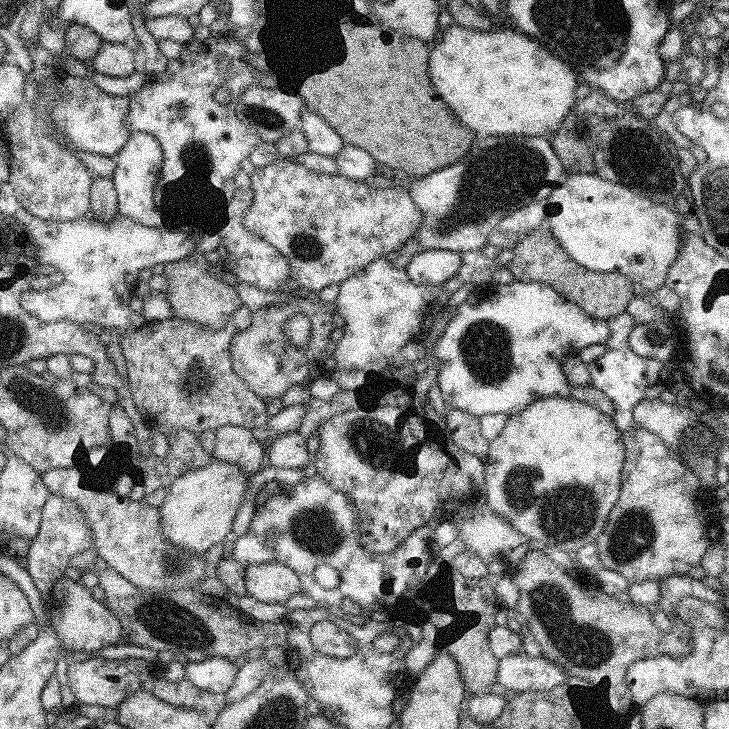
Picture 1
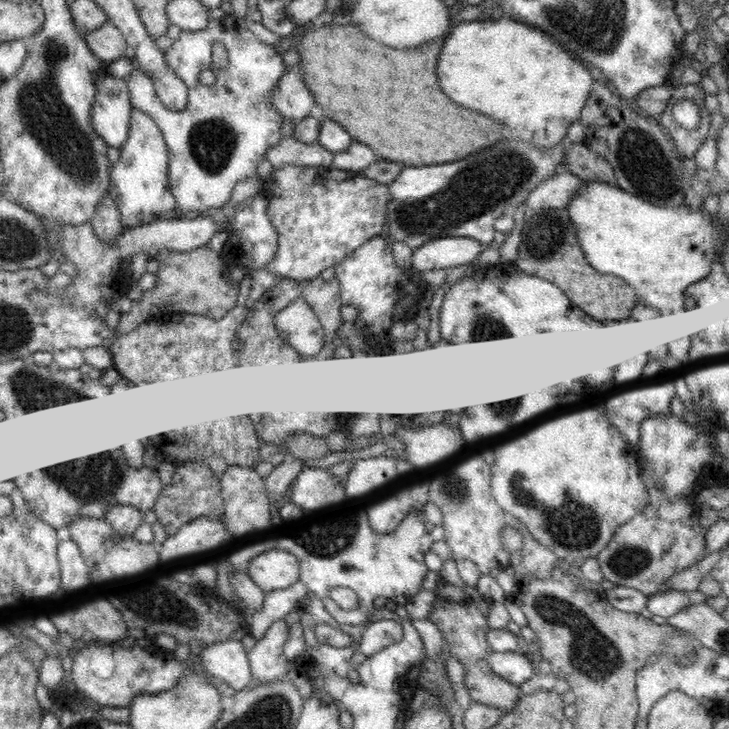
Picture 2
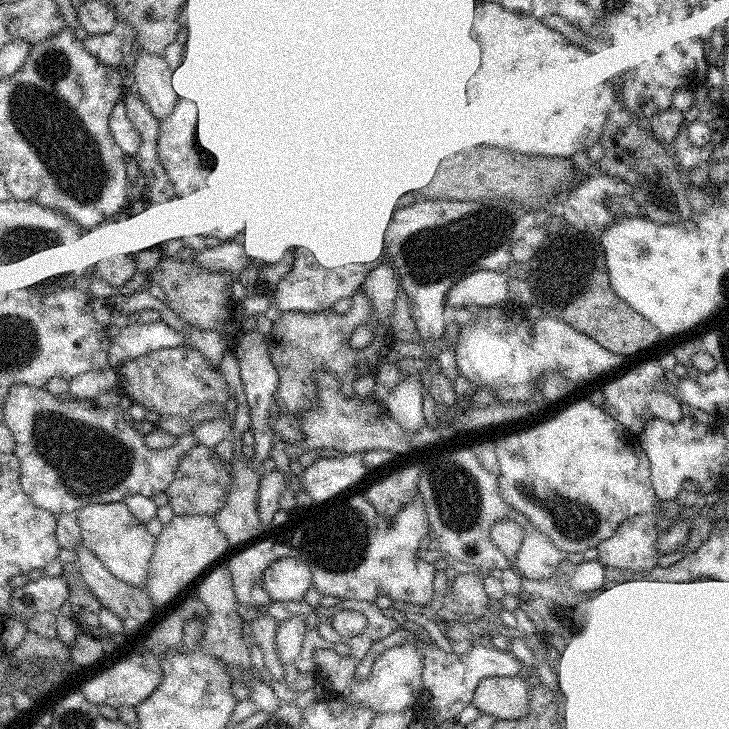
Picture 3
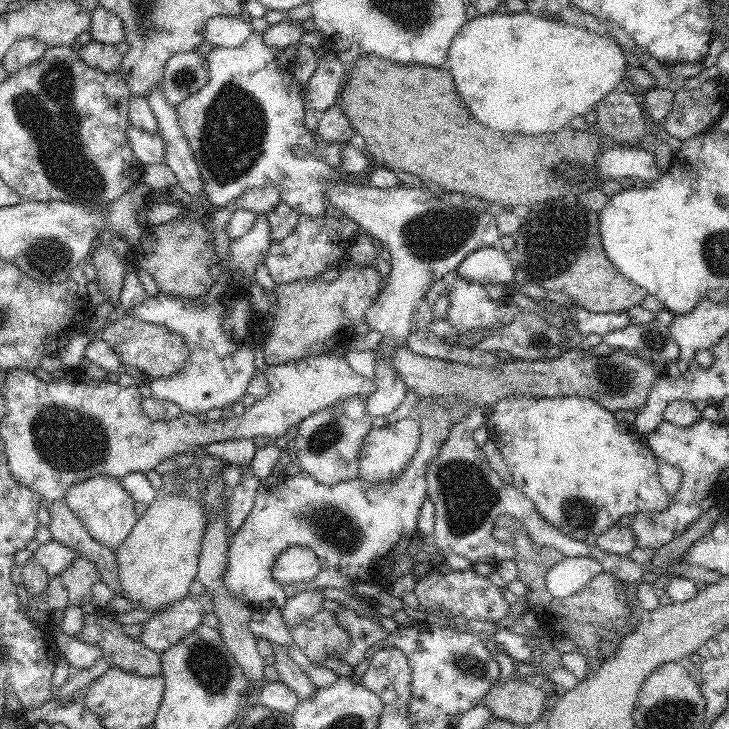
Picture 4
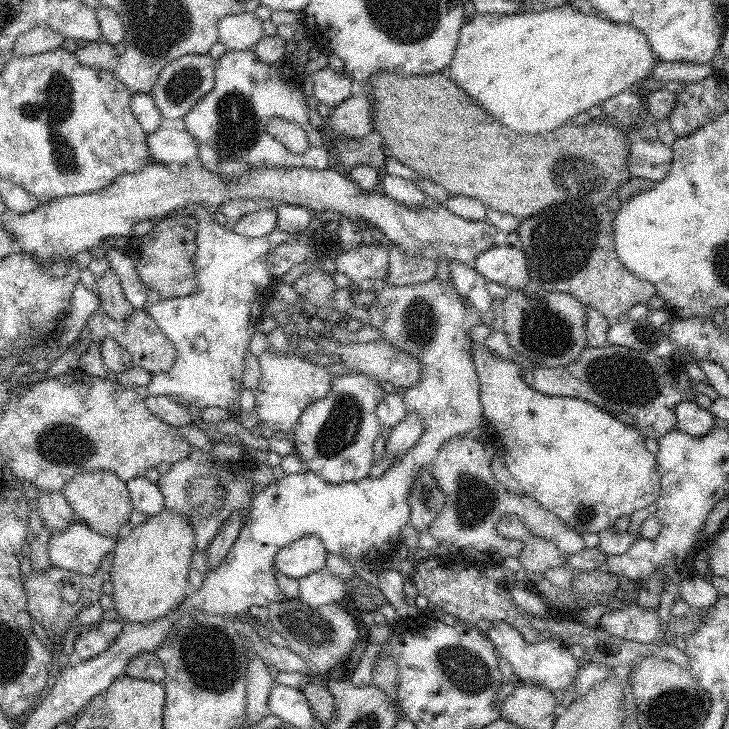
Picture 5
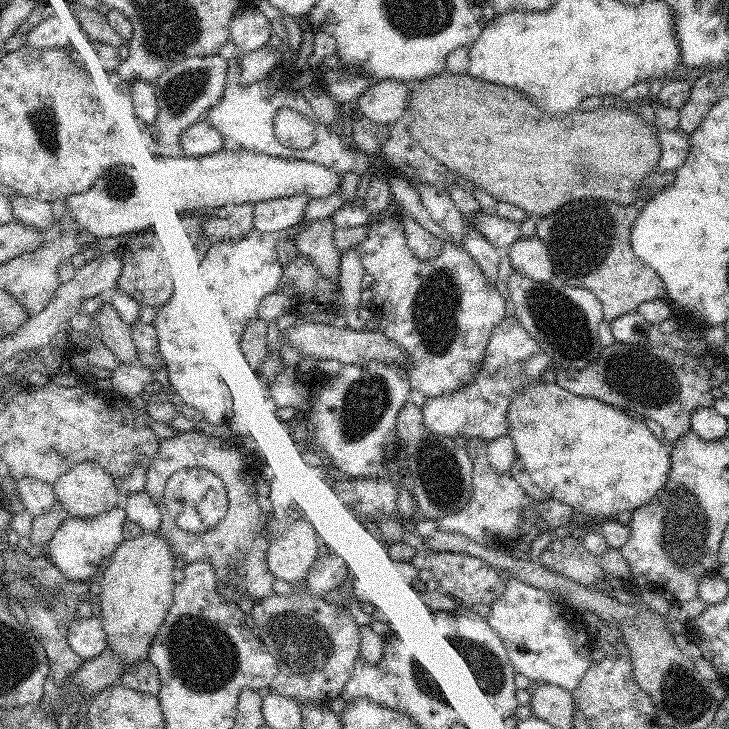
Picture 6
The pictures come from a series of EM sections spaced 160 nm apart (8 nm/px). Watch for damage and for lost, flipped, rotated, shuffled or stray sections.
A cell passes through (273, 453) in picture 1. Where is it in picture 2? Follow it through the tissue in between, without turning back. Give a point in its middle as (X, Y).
(315, 489)

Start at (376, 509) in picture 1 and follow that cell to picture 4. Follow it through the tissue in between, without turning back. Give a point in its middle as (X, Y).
(385, 452)

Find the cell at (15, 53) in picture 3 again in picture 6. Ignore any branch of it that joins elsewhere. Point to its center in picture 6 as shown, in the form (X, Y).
(56, 32)

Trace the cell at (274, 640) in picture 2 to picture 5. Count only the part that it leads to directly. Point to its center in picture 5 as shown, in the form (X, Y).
(321, 588)

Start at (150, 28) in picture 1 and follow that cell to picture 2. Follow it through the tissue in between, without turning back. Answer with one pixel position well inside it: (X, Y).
(184, 11)

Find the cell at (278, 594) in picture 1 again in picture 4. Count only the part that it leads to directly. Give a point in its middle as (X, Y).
(297, 565)

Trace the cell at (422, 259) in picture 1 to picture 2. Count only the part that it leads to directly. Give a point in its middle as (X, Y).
(441, 254)

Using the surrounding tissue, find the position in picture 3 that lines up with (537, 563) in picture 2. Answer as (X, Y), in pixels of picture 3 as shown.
(537, 562)

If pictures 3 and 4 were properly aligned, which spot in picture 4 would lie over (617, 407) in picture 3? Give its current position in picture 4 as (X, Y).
(619, 405)

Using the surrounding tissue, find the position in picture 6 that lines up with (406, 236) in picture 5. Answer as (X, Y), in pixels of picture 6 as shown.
(423, 226)

